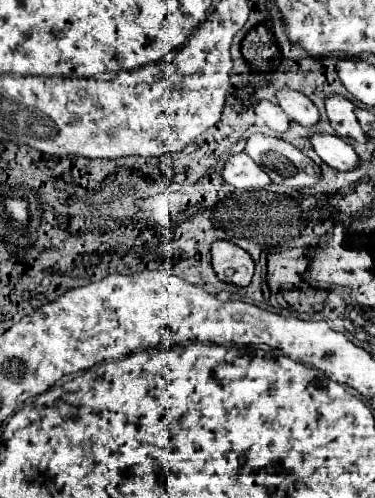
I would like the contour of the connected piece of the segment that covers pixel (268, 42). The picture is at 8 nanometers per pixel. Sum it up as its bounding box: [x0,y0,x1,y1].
[241,24,281,72]

